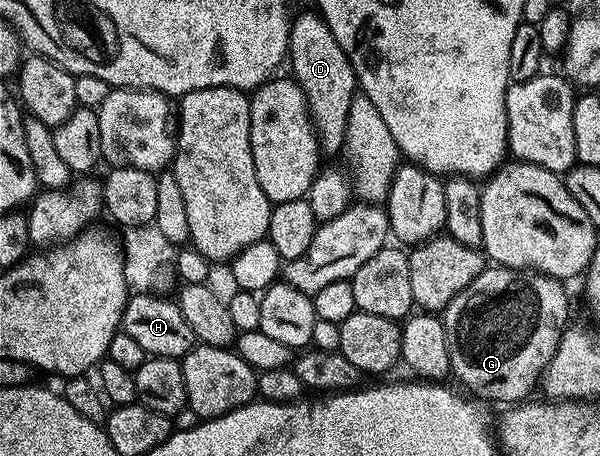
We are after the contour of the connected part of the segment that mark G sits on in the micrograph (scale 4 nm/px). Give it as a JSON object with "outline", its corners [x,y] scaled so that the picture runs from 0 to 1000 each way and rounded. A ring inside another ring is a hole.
{"outline":[[[843,583],[807,588],[788,623],[775,629],[737,682],[752,820],[780,855],[780,866],[793,864],[785,868],[843,886],[865,886],[887,871],[885,853],[900,844],[912,803],[928,772],[932,743],[947,721],[945,686],[952,671],[945,664],[945,636],[938,627],[943,625],[933,612],[913,610],[905,601],[848,592]]]}

